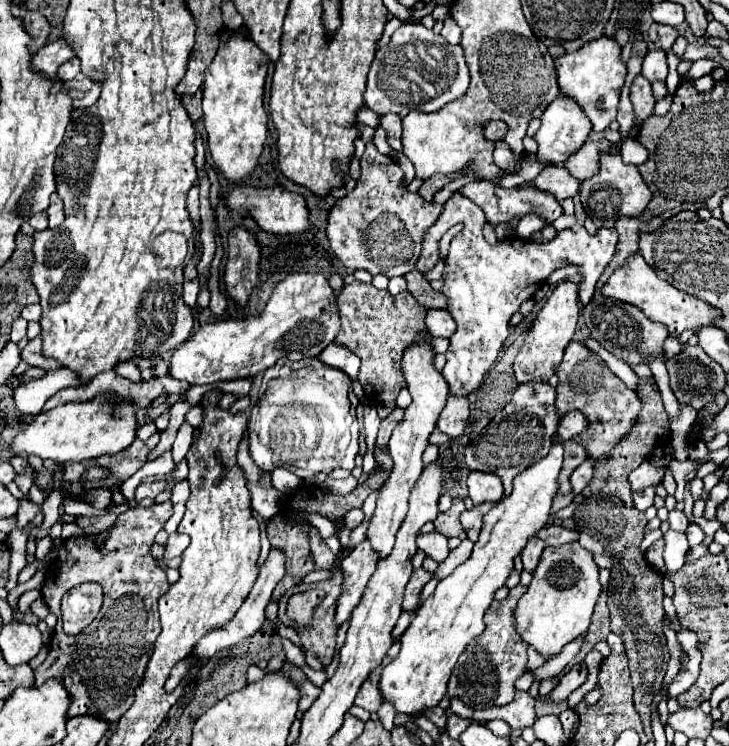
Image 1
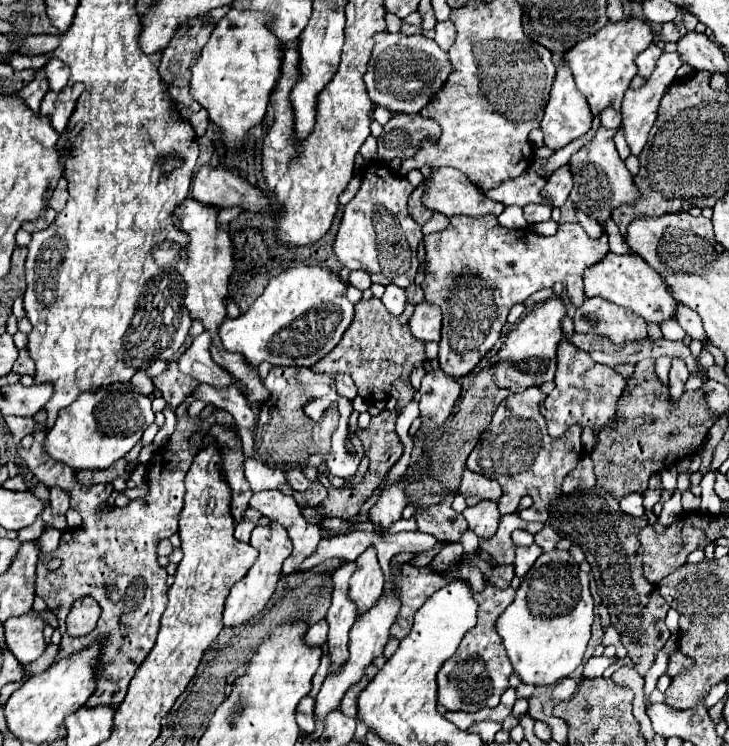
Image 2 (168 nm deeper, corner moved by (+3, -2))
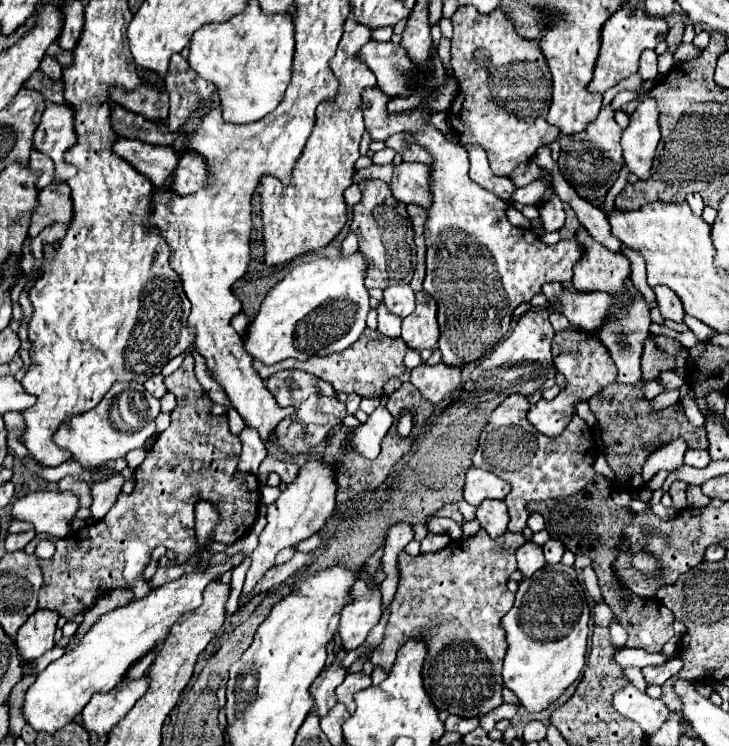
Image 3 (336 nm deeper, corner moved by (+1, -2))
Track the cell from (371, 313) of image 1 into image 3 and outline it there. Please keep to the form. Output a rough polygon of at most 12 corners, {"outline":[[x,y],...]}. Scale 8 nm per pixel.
{"outline":[[366,328],[344,352],[316,360],[254,362],[262,378],[298,368],[334,386],[380,398],[406,370],[408,344]]}

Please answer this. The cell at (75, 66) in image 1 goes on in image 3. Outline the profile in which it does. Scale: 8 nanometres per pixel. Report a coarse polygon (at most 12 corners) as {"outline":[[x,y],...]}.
{"outline":[[44,56],[40,62],[48,78],[60,80],[62,66],[56,58]]}

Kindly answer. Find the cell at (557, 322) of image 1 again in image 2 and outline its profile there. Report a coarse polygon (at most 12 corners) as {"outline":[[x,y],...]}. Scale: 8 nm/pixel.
{"outline":[[552,296],[508,334],[494,382],[524,392],[554,380],[566,306]]}

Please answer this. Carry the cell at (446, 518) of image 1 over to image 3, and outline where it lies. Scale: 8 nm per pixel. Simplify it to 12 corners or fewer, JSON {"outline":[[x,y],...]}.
{"outline":[[446,504],[444,508],[436,510],[434,516],[452,518],[458,524],[464,522],[456,504]]}

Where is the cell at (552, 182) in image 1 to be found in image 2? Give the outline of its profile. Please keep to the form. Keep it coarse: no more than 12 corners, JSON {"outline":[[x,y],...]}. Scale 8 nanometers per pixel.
{"outline":[[534,170],[482,190],[504,206],[550,204]]}

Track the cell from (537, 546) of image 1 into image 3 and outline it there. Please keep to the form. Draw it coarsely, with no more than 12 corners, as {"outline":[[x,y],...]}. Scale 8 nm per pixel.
{"outline":[[522,544],[518,570],[530,578],[546,564],[542,546]]}

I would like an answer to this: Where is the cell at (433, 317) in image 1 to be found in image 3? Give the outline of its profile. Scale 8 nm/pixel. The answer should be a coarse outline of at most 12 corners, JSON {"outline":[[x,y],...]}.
{"outline":[[418,292],[414,314],[402,322],[410,348],[436,346],[440,334],[434,298]]}

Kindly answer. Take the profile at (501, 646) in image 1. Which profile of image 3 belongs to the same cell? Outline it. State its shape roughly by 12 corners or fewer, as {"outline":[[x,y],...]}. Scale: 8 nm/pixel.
{"outline":[[526,540],[398,554],[370,662],[428,632],[424,686],[464,718],[502,700],[502,616]]}

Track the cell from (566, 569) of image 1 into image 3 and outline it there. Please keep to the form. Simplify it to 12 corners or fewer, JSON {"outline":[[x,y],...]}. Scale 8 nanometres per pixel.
{"outline":[[574,566],[524,578],[502,676],[528,712],[580,676],[590,610]]}

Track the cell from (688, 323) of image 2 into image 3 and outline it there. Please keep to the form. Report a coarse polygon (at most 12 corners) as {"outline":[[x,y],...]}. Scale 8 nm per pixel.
{"outline":[[664,286],[654,288],[666,320],[684,322],[680,298]]}

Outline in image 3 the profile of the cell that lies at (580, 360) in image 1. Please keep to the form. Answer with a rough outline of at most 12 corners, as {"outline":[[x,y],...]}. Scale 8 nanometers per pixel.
{"outline":[[558,332],[554,366],[568,386],[532,404],[528,420],[558,436],[586,402],[616,382],[608,350]]}

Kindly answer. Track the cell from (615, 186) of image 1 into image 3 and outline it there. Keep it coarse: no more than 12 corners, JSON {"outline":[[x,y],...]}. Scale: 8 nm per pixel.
{"outline":[[614,110],[560,136],[560,174],[600,202],[622,166]]}

